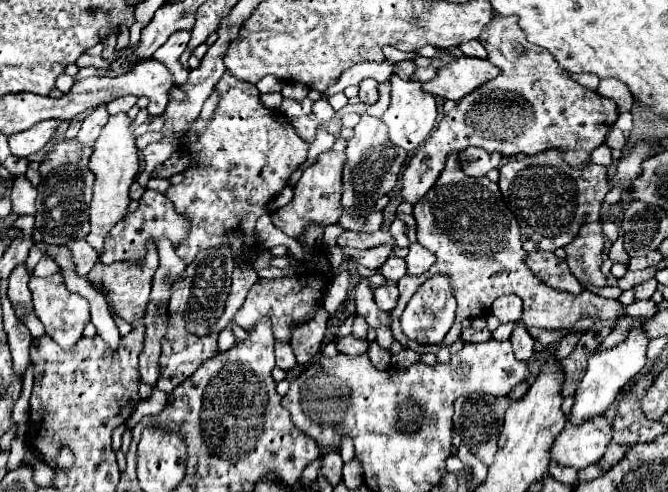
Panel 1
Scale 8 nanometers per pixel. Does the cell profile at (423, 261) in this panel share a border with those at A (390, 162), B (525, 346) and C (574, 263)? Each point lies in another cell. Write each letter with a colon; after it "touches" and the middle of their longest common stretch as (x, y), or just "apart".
A: apart
B: apart
C: apart

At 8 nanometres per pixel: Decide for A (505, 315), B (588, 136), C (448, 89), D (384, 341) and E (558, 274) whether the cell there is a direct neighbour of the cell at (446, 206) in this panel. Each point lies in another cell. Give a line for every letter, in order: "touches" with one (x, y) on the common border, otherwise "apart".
A: touches (509, 294)
B: touches (436, 178)
C: apart
D: touches (392, 333)
E: touches (546, 284)

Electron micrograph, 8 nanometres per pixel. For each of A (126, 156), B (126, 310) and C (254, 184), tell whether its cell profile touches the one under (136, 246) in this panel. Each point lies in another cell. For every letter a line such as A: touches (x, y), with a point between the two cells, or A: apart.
A: touches (109, 231)
B: touches (128, 260)
C: touches (179, 216)

